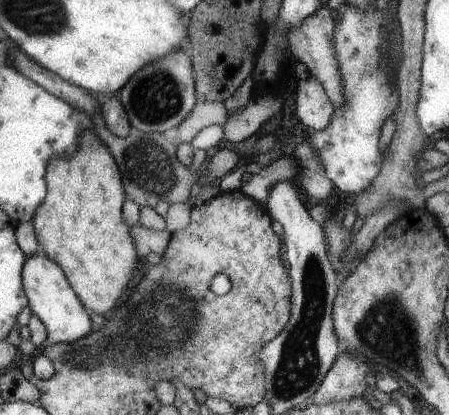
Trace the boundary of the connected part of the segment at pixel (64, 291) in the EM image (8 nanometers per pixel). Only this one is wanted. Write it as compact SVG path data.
M38 252L27 256L21 270L22 286L31 313L35 314L46 329L43 345L64 344L89 333L89 313L64 276L63 270L45 254Z

